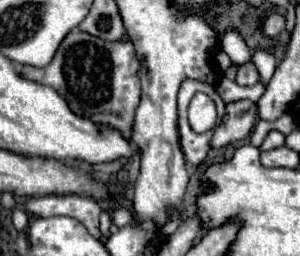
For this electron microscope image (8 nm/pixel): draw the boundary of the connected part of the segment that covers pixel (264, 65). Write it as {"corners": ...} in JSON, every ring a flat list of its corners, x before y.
{"corners":[[257,49,257,51,253,53,253,63,255,63,255,67,259,69,261,81,267,83,267,81,273,77,273,71,275,71,275,55,269,53,269,51]]}

